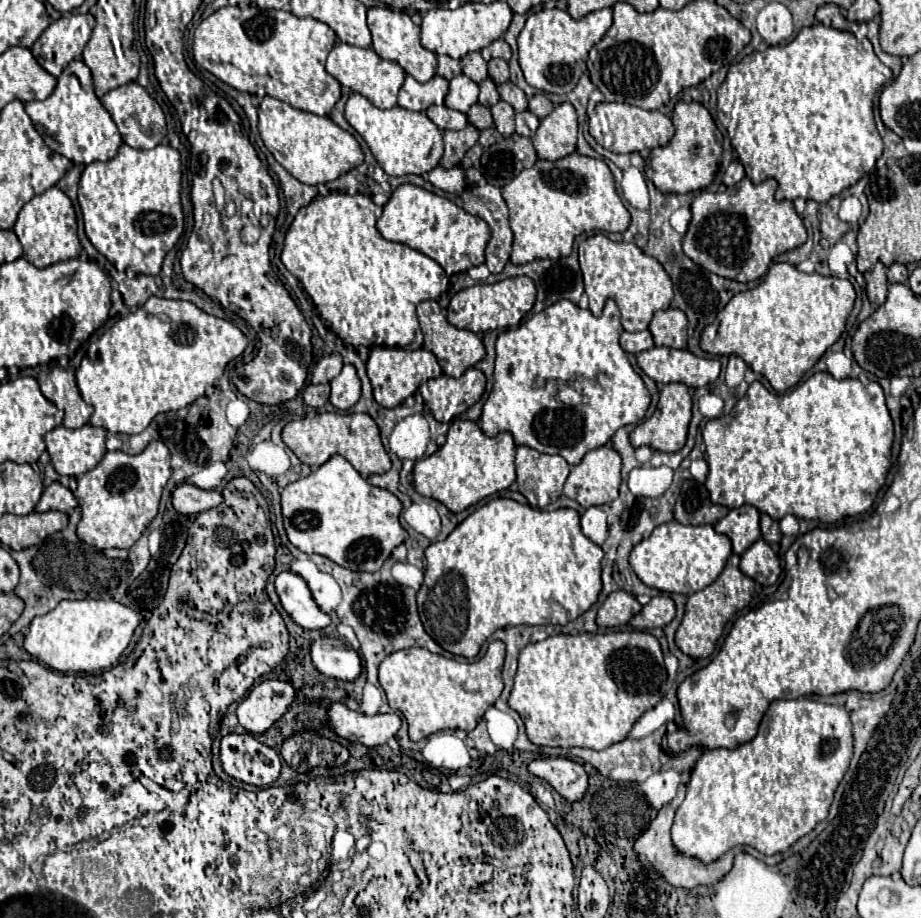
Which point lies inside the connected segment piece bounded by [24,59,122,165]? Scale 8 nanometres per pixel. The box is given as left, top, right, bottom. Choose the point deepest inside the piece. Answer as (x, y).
(72, 120)

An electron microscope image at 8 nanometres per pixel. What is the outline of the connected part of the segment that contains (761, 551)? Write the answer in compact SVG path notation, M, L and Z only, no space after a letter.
M758 539L740 561L740 569L760 585L772 585L780 577L780 561L764 539Z

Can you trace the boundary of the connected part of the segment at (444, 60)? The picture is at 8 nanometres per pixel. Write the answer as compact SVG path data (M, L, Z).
M438 55L438 75L444 79L452 79L462 73L462 65L458 59L452 59L448 55Z

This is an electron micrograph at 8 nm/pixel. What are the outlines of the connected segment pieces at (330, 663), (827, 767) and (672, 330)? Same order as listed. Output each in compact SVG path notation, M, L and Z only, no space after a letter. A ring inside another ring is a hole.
M320 637L310 647L314 667L326 675L340 681L354 681L362 671L360 655L348 647L342 639Z
M808 697L772 701L768 711L764 713L764 717L760 721L760 727L758 727L758 733L752 741L748 741L744 745L738 745L736 749L706 749L702 753L702 757L698 759L698 763L692 771L690 785L688 785L688 791L686 791L686 799L676 811L676 819L674 819L674 825L672 825L672 841L676 843L676 847L680 847L680 851L684 851L684 855L696 855L698 859L704 859L704 863L716 861L718 857L722 857L728 849L732 849L736 845L750 845L750 847L758 849L764 855L774 855L774 853L786 851L794 841L808 835L820 821L826 819L828 807L830 807L832 797L834 797L834 791L836 791L838 783L842 781L842 777L848 769L848 763L852 759L852 743L854 743L854 739L852 739L850 715L842 705L828 705L828 703L808 699Z
M664 309L656 311L650 321L650 333L656 345L684 349L686 347L686 327L688 319L680 309Z

